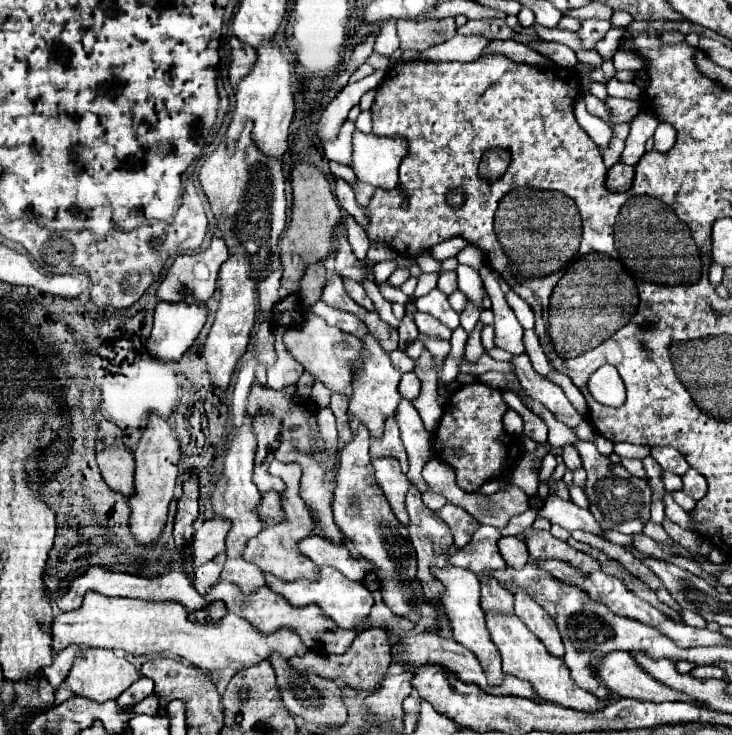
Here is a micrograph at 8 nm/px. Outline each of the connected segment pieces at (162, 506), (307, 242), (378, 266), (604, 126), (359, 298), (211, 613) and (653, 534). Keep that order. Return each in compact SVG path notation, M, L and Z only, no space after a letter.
M151 415L149 427L145 429L139 447L135 449L135 495L129 497L129 529L131 535L139 545L155 545L159 535L163 533L165 521L167 521L167 509L173 499L175 481L177 481L177 465L179 465L181 453L179 453L179 441L173 435L173 429L165 419L159 415Z
M299 163L291 173L291 185L293 185L293 213L291 223L281 239L281 263L283 263L283 279L281 287L287 293L299 291L299 281L307 269L307 265L325 261L331 253L335 253L335 227L341 223L341 207L337 205L337 199L331 193L329 181L325 175L309 165Z
M396 259L376 263L372 269L376 284L380 285L387 281L396 268Z
M583 103L575 105L575 117L577 117L577 123L587 131L587 135L599 145L599 149L605 149L611 139L609 123L605 123L603 119L599 119L595 115L589 115Z
M343 279L343 283L345 283L345 291L349 293L349 297L351 297L357 305L365 307L367 311L373 311L373 303L371 303L371 299L365 295L365 289L361 287L361 283L357 283L357 281L353 281L353 279Z
M215 601L215 603L207 605L205 609L191 611L191 613L189 613L189 619L191 619L191 621L197 621L197 623L219 623L225 615L227 615L225 603Z
M647 521L645 523L645 527L643 527L643 533L647 535L647 537L651 537L651 539L655 539L655 541L667 541L667 533L665 533L665 529L661 527L661 525L653 525L653 521Z

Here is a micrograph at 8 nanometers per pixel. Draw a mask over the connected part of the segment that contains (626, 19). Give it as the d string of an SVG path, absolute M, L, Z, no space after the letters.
M615 11L613 17L611 17L611 27L623 29L623 27L629 27L631 23L633 23L633 17L629 13L625 13L625 11Z

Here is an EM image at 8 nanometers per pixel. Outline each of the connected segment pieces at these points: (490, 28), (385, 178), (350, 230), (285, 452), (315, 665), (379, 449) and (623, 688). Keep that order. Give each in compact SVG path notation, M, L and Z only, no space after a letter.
M481 19L469 21L467 25L457 29L461 35L479 35L489 41L493 39L511 39L515 33L505 25L505 19Z
M353 133L351 169L357 179L381 189L395 189L397 171L407 153L403 137L379 137L375 133Z
M345 217L345 229L347 229L347 239L353 247L353 253L357 255L357 259L363 261L369 247L371 247L371 241L369 241L365 229L353 217Z
M291 441L281 443L275 459L281 463L299 463L303 469L301 477L301 499L307 503L313 519L317 523L317 531L329 537L333 543L343 543L343 535L339 527L333 523L331 511L331 495L333 495L333 475L321 471L321 465L313 459L313 455L299 453L291 447Z
M361 631L345 655L317 655L309 651L309 655L289 659L289 665L299 671L305 673L313 671L315 675L325 679L341 679L343 685L357 691L375 691L381 685L389 669L389 663L391 663L391 643L385 631Z
M393 417L385 421L383 437L371 441L371 457L395 457L401 463L403 473L407 471L407 467L409 467L407 453L405 453L405 447L401 443L401 437L399 437L397 421Z
M615 651L615 655L605 655L605 659L601 659L601 665L597 667L597 675L619 697L629 697L637 701L653 701L653 703L683 701L683 703L703 705L699 701L693 701L689 695L679 693L659 683L657 679L653 679L625 651Z

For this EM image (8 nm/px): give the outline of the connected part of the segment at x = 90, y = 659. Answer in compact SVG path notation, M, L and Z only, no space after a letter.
M85 649L85 655L81 659L75 659L73 669L65 679L65 683L75 695L87 697L97 703L105 703L107 699L117 699L139 677L141 673L127 659L117 657L111 649Z

